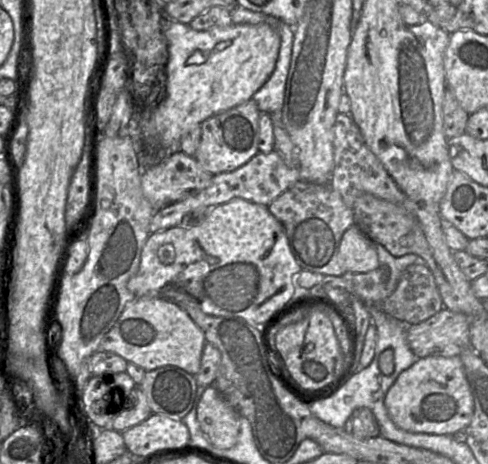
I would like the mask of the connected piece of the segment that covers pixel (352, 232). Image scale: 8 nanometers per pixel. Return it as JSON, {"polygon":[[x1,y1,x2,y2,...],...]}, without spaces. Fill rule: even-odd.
{"polygon":[[355,224,343,233,339,254,349,273,365,273,378,266,375,243]]}

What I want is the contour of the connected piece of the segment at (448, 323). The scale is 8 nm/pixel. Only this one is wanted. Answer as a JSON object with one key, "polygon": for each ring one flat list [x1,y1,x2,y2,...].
{"polygon":[[442,308,427,320,408,326,407,341,417,358,459,356,465,349,470,348,469,318,465,314]]}

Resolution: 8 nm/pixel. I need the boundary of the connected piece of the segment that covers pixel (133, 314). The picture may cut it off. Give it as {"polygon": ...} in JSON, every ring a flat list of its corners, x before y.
{"polygon":[[140,297,125,306,115,324,102,338,99,350,113,352,127,362,142,367,145,371,164,366,175,366,189,374,196,375,200,370,205,343,204,332,177,304,164,297]]}

